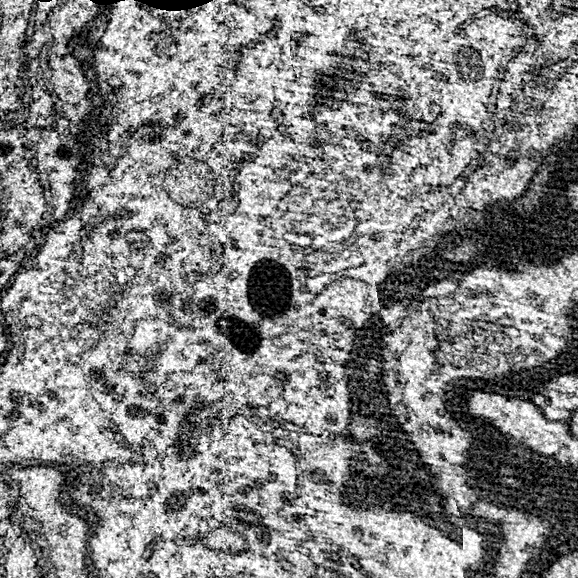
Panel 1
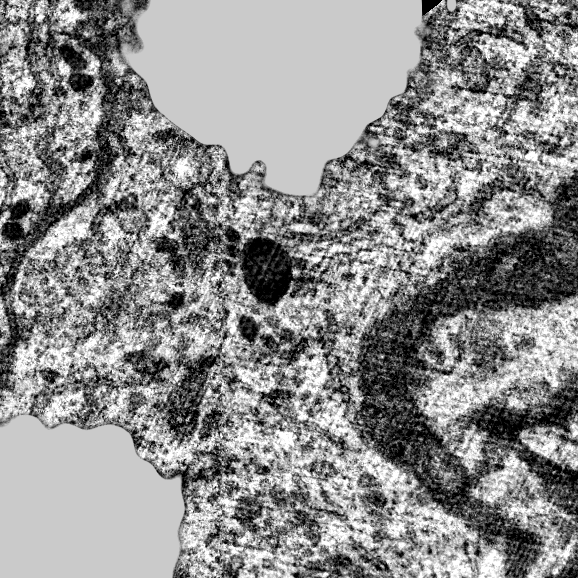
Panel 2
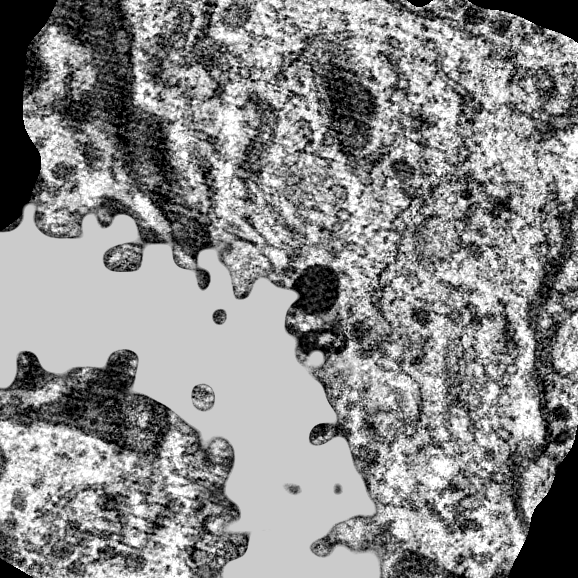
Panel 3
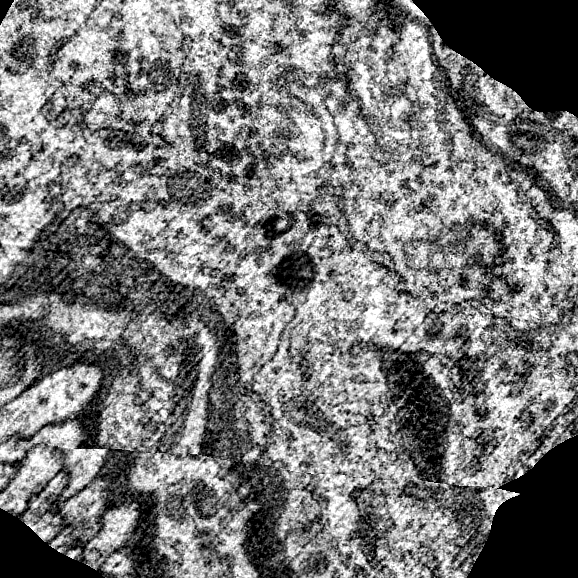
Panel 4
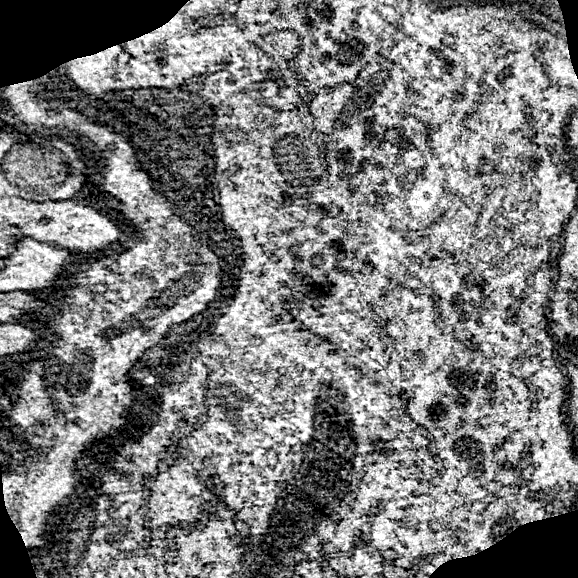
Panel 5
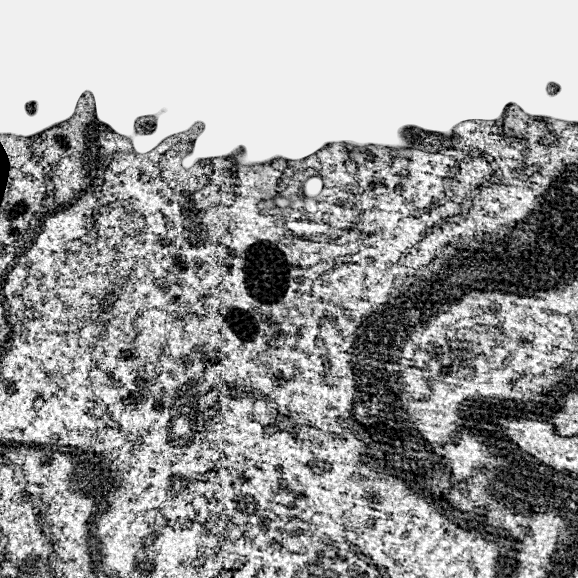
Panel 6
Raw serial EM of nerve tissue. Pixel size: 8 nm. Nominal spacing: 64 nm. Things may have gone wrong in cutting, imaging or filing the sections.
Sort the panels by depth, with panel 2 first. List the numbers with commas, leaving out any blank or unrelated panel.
2, 6, 1, 3, 4, 5

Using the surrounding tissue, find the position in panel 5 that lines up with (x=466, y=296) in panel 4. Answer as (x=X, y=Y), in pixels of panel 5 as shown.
(x=427, y=423)

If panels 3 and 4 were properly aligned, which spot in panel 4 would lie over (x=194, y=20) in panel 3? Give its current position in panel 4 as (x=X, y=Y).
(x=359, y=570)

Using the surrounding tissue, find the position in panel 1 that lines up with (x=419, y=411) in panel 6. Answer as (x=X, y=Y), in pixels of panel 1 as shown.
(x=423, y=424)

